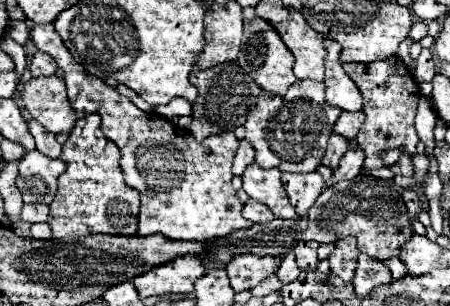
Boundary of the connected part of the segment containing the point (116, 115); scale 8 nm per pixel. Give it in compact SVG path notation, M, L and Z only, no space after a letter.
M35 25L31 37L37 49L51 53L57 65L65 71L67 95L75 113L95 111L101 115L101 129L105 137L121 149L123 179L129 187L141 193L139 235L147 237L161 233L165 239L173 241L209 241L253 225L241 215L243 203L231 185L231 161L239 147L233 131L209 135L203 143L197 143L191 133L179 129L163 117L157 117L157 113L141 111L105 81L91 77L79 63L73 61L53 25Z

